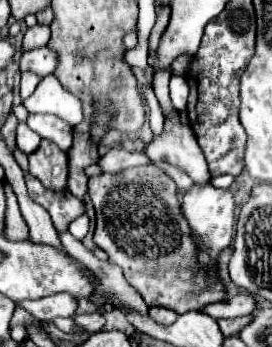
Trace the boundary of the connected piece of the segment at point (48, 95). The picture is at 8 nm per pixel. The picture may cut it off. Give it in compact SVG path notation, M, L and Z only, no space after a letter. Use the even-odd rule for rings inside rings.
M54 75L44 77L36 91L22 101L22 105L28 109L28 113L56 115L64 119L70 127L76 127L84 121L82 101L74 93L66 91Z

